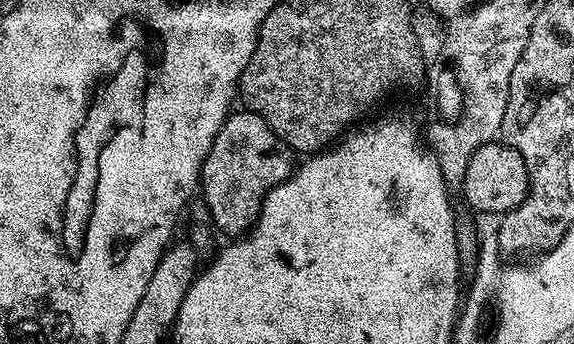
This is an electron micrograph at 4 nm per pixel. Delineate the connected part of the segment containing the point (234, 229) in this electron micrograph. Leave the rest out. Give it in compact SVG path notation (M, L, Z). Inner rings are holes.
M244 108L230 113L211 144L211 152L207 152L207 160L203 160L199 179L199 194L205 197L212 225L218 231L233 234L229 236L244 235L261 213L265 193L291 177L295 169L293 158L294 151L270 128L267 120Z

